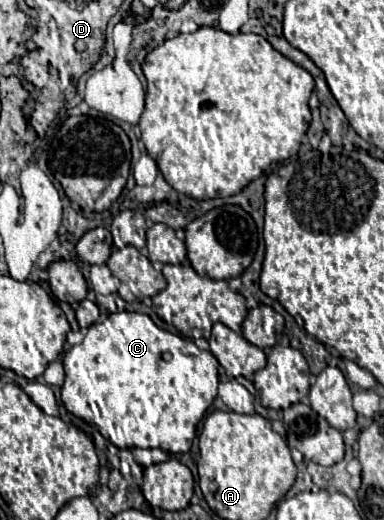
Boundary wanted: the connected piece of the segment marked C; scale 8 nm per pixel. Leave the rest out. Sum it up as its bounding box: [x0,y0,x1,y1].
[61,311,219,453]

